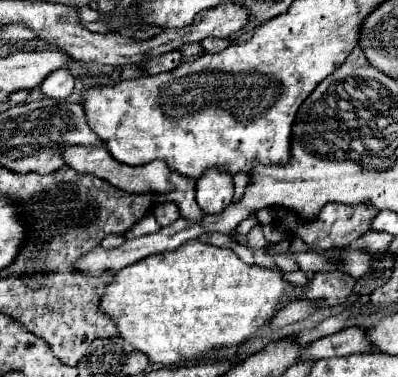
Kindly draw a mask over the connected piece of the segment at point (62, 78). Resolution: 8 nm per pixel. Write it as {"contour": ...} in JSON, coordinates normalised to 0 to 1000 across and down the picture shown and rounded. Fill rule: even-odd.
{"contour":[[[148,180],[138,186],[138,196],[123,196],[108,223],[103,223],[103,244],[108,255],[123,260],[168,260],[183,244],[183,223],[188,207],[168,180]]]}

